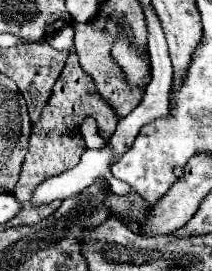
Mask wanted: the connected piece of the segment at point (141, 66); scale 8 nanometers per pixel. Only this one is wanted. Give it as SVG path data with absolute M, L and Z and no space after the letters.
M125 31L115 41L111 55L123 69L131 85L141 85L141 87L148 85L151 80L150 62L139 53L138 49L129 44Z

